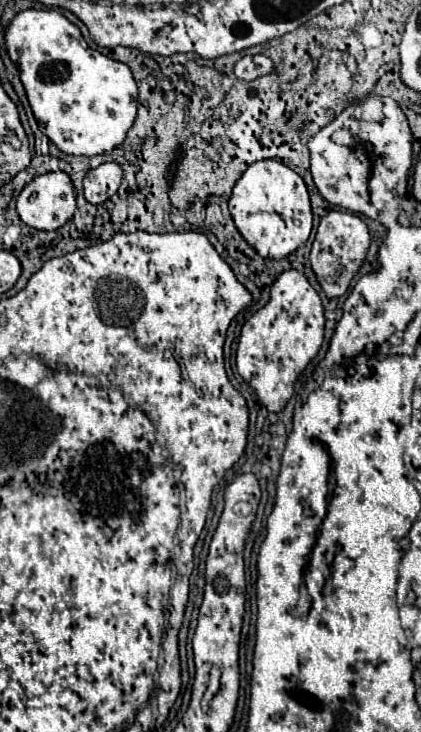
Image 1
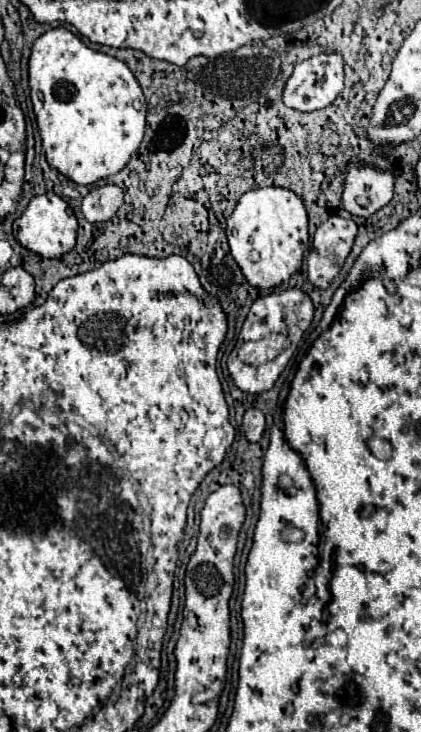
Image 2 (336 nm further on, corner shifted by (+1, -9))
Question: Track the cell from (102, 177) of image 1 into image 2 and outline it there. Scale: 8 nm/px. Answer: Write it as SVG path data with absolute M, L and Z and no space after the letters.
M106 184L90 190L88 196L82 200L80 208L88 222L106 222L118 212L122 202L124 192L114 184Z

